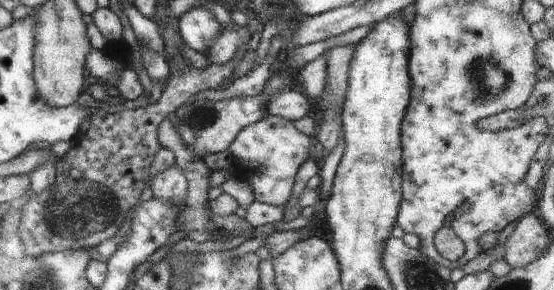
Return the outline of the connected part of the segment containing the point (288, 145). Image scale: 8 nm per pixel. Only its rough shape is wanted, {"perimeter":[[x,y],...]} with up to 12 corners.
{"perimeter":[[267,114],[228,149],[252,200],[283,206],[313,138]]}

